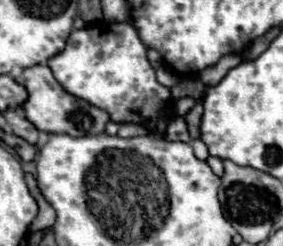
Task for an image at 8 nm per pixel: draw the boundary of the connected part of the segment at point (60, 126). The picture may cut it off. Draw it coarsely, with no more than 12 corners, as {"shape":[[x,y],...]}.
{"shape":[[45,64],[25,68],[27,120],[43,132],[101,134],[109,114],[71,96]]}

